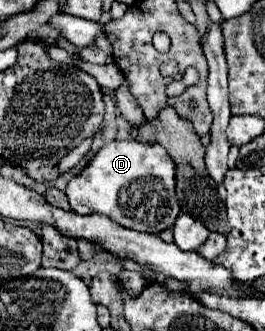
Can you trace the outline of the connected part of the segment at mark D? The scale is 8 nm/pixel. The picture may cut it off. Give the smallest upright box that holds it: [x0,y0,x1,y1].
[65,139,179,235]

